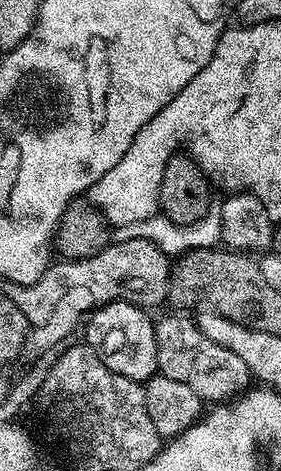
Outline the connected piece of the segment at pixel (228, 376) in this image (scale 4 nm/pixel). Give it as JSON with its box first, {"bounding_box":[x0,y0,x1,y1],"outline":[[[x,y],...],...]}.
{"bounding_box":[154,316,253,402],"outline":[[[163,316],[154,321],[157,338],[159,372],[165,378],[174,378],[190,386],[205,402],[226,402],[242,393],[252,383],[253,377],[245,358],[237,358],[223,342],[215,341],[202,332],[187,316]]]}

